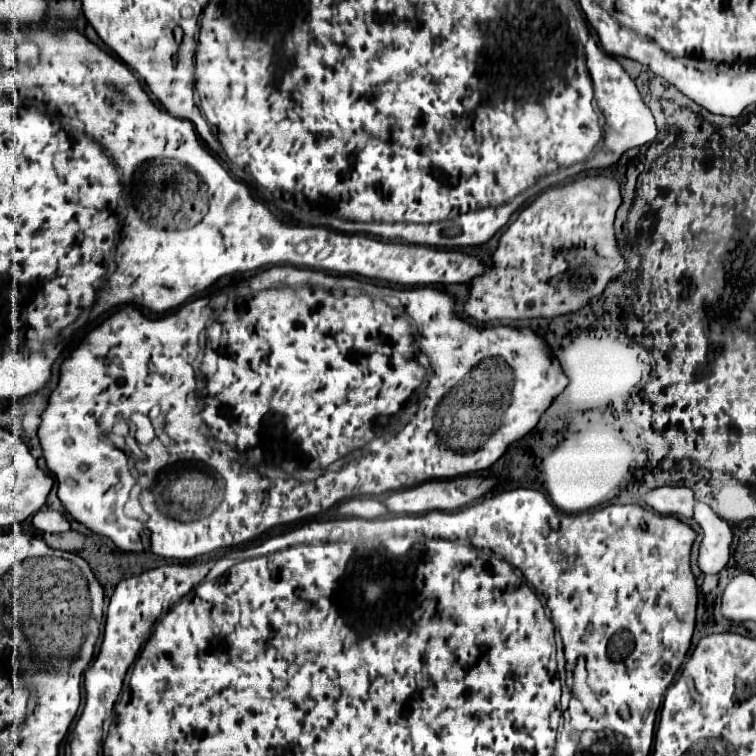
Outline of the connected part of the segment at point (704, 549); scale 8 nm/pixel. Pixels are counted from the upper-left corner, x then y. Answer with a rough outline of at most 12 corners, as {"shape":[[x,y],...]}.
{"shape":[[705,503],[695,505],[703,533],[699,567],[717,575],[729,563],[733,531]]}

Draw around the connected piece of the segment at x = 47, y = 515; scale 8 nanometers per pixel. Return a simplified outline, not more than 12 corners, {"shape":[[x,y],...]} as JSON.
{"shape":[[53,509],[35,513],[33,525],[45,533],[69,531],[67,519]]}

